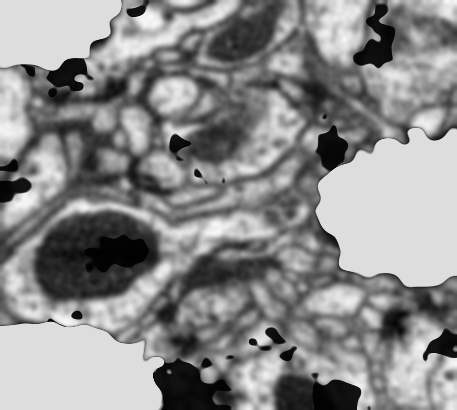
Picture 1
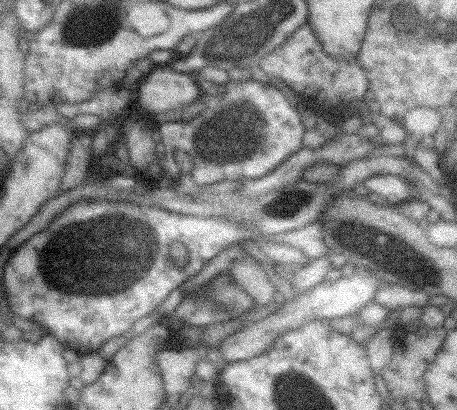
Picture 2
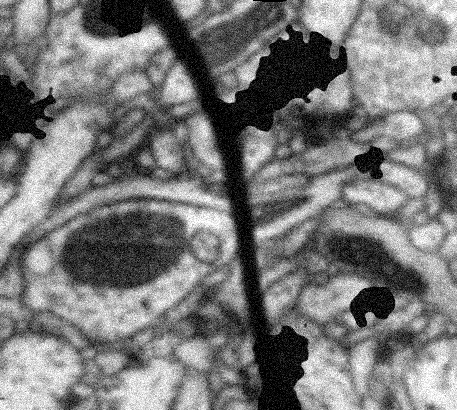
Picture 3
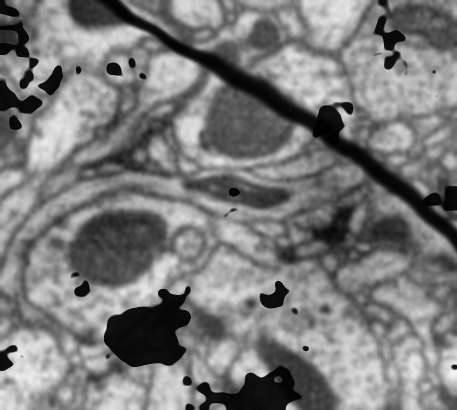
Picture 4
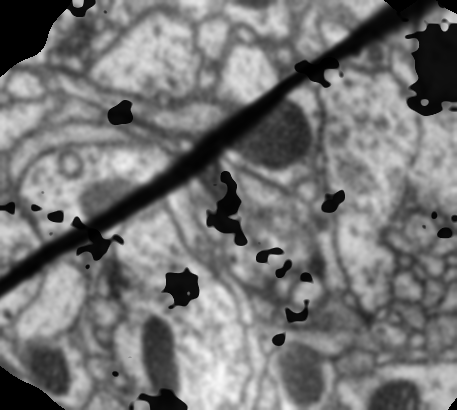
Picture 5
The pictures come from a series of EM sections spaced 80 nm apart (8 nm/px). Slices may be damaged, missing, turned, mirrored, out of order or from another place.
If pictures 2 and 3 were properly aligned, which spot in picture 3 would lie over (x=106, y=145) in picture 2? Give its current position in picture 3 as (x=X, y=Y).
(x=125, y=139)

